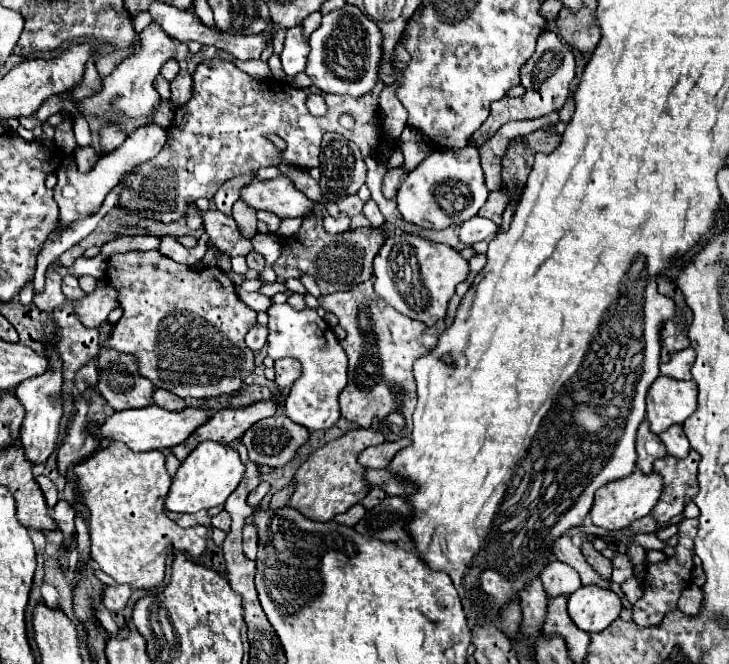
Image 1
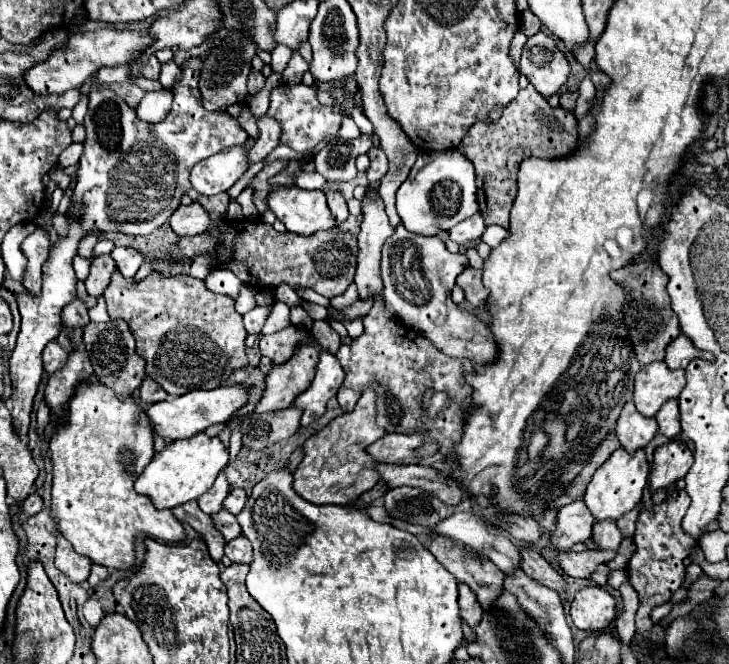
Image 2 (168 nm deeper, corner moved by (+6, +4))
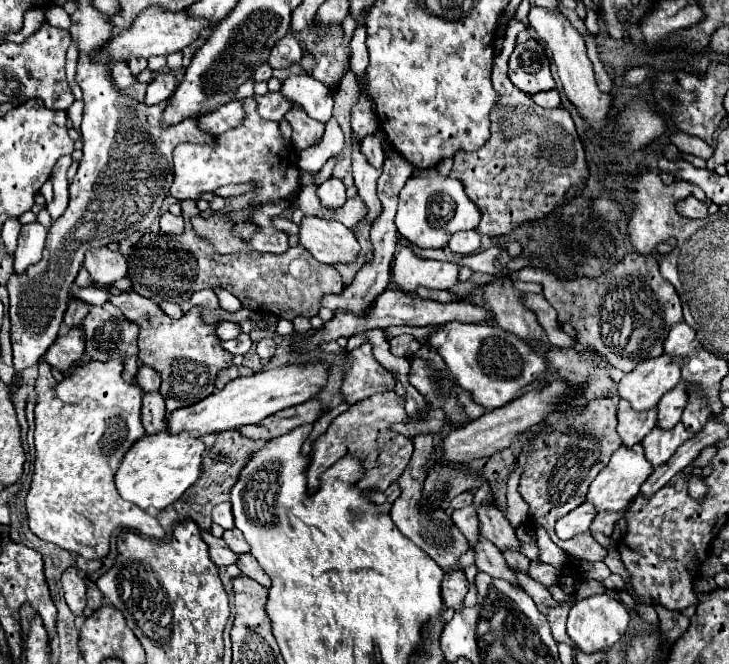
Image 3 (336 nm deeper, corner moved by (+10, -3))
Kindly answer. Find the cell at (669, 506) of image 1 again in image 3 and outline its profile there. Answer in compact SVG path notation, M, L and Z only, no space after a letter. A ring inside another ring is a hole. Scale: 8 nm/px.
M678 423L674 429L670 431L664 431L660 427L654 427L642 441L644 449L646 449L646 459L654 465L654 467L660 467L664 465L672 455L674 451L688 439L692 439L694 435L682 425Z

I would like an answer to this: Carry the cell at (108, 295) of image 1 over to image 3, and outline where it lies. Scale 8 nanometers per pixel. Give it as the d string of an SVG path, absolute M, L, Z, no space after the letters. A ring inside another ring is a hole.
M108 247L90 249L86 253L84 267L94 277L96 285L108 285L126 275L126 259L120 251L110 251Z

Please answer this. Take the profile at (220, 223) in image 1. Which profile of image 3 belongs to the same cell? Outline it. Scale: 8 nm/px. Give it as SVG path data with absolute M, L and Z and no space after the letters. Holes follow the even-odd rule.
M162 213L160 215L160 229L164 233L182 233L184 229L184 219L182 215L172 215L172 213Z

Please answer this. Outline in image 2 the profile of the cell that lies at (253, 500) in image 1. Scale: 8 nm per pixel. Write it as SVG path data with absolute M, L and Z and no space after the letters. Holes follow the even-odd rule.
M232 488L230 494L228 494L228 498L224 500L224 510L232 512L232 514L238 514L238 512L246 506L246 498L248 498L246 490L242 490L242 488Z

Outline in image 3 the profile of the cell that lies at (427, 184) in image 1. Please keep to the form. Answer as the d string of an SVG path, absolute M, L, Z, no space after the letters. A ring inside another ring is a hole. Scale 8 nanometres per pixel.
M416 169L400 191L396 227L398 233L416 247L444 249L456 231L476 229L478 221L478 207L466 197L462 183L440 175L436 169Z

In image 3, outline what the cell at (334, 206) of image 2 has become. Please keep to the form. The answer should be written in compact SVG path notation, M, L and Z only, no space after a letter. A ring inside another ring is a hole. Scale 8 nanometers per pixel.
M332 175L326 183L322 183L318 187L318 197L320 197L324 207L336 209L336 207L344 205L344 201L346 201L346 187L338 177Z

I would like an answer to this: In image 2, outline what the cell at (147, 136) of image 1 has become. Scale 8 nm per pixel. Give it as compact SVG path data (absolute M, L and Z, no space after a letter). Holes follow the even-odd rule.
M170 90L148 92L136 108L138 120L148 122L148 124L162 122L162 118L166 118L166 114L170 112L170 104L172 104L172 92Z

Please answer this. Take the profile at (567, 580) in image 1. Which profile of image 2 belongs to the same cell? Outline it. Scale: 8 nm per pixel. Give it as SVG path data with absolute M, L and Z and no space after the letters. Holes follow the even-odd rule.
M582 500L566 504L558 510L558 522L552 532L550 544L556 554L568 552L574 544L586 542L592 536L594 518Z

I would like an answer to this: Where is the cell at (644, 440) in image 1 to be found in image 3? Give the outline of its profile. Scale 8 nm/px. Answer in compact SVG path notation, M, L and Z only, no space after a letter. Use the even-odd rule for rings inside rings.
M620 399L620 405L618 405L618 433L620 433L624 445L632 447L632 445L640 443L654 427L656 427L656 407L638 413L630 407L628 401Z

